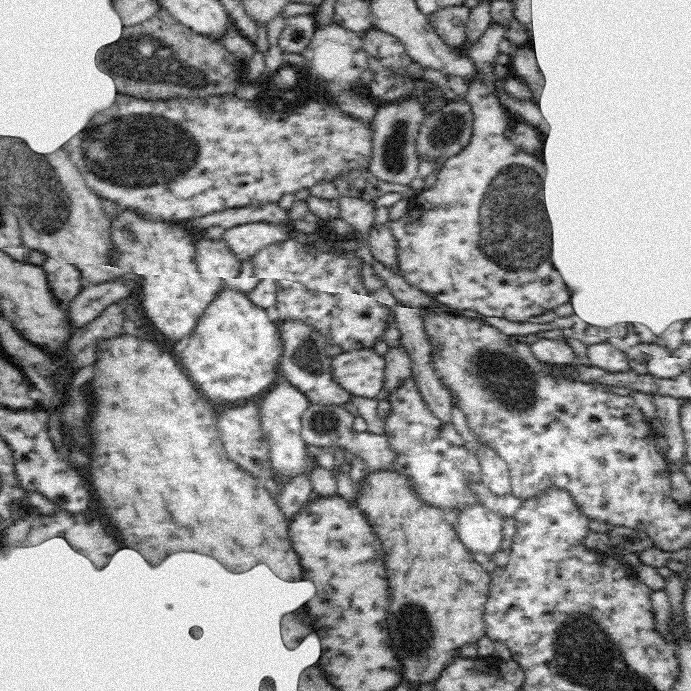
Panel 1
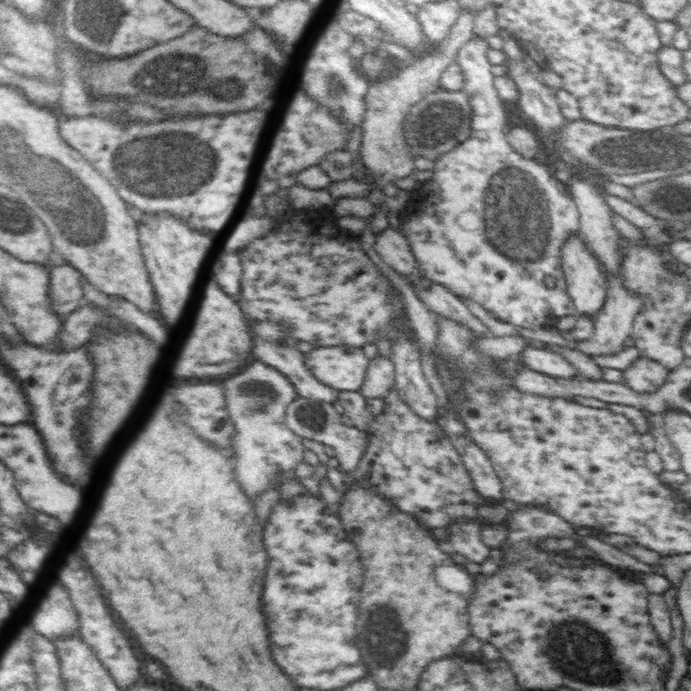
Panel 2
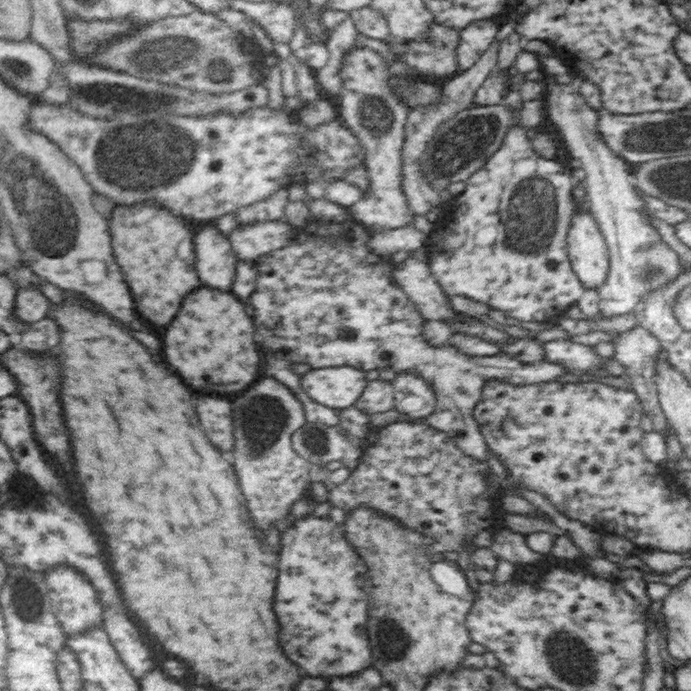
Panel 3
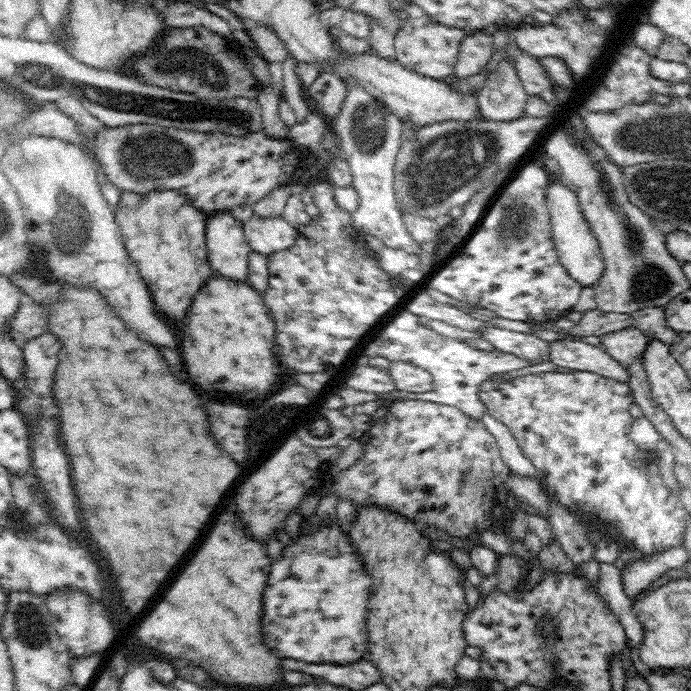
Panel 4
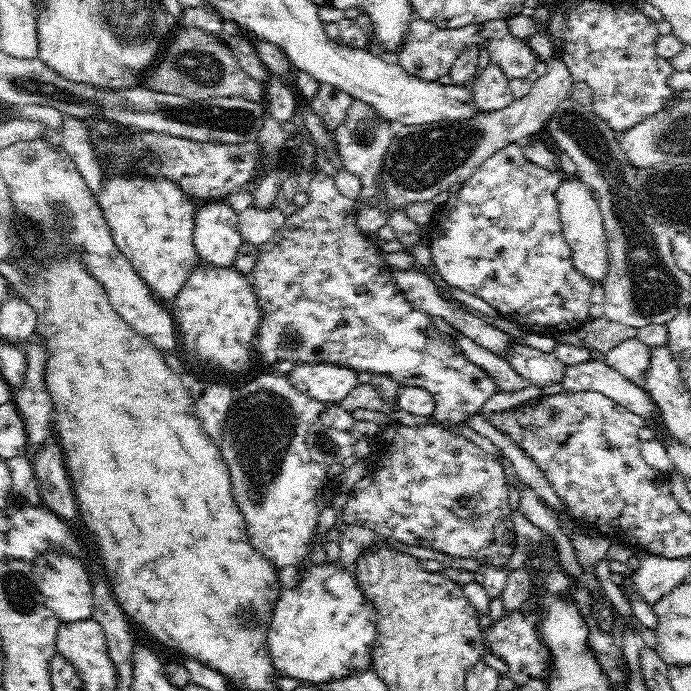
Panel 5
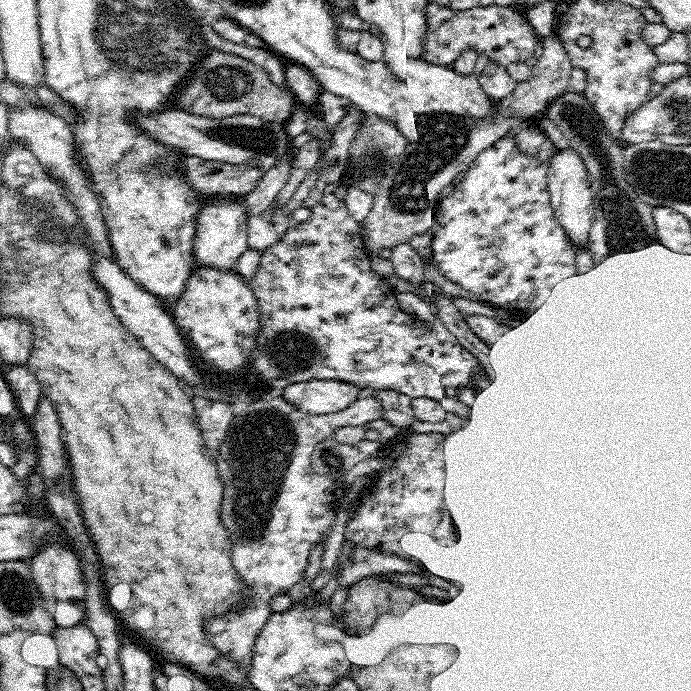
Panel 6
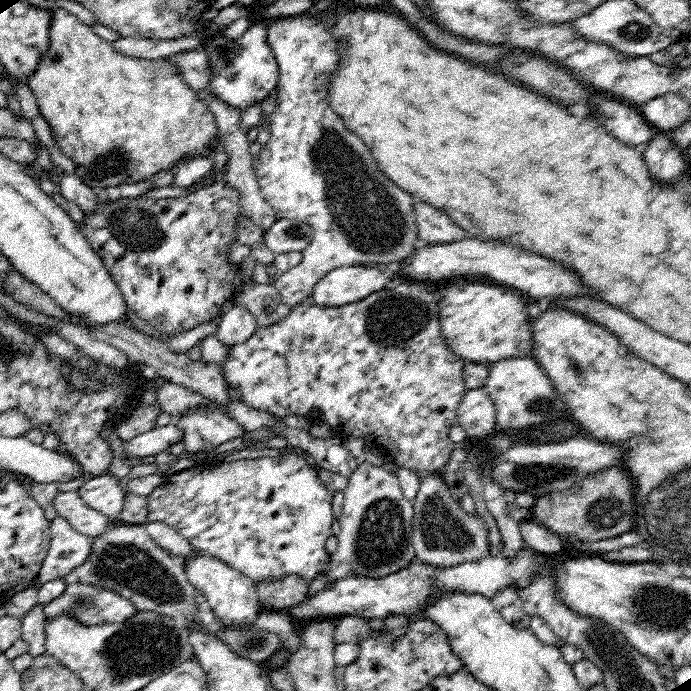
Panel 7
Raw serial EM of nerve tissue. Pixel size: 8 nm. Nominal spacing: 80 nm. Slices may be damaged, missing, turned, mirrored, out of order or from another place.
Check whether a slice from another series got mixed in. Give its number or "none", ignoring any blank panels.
none

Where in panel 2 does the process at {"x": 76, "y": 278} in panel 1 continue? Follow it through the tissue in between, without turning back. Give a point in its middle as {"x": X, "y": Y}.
{"x": 66, "y": 285}

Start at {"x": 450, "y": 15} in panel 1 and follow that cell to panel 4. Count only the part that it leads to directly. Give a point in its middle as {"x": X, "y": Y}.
{"x": 476, "y": 51}

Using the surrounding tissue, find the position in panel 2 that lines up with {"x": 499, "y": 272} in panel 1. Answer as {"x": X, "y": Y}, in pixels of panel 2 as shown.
{"x": 504, "y": 268}

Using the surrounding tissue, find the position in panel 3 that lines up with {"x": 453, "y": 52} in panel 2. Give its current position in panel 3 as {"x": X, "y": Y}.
{"x": 487, "y": 65}

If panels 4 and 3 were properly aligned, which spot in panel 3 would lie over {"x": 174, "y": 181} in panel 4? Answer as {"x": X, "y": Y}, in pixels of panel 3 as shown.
{"x": 162, "y": 183}

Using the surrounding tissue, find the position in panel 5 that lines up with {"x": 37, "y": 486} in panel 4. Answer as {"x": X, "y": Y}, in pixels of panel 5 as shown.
{"x": 36, "y": 474}

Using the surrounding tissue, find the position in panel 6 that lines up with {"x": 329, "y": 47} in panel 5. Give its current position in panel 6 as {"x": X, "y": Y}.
{"x": 351, "y": 57}

